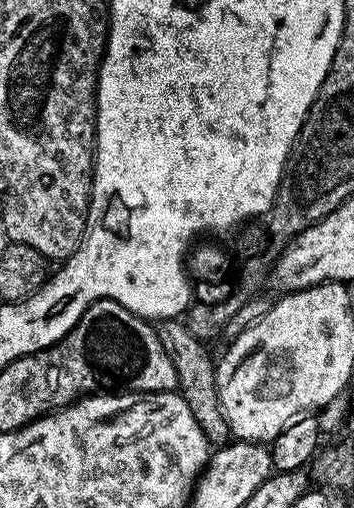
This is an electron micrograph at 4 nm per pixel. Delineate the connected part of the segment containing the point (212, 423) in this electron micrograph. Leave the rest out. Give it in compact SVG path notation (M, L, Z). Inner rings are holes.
M181 318L159 319L156 330L164 353L168 353L168 357L172 357L172 365L176 365L177 390L184 397L184 401L188 401L192 409L192 417L196 417L200 429L206 434L211 444L225 444L231 438L231 433L226 424L222 406L218 403L216 363L213 358L210 360L210 355L206 352L207 344L203 340L192 337L192 333L188 333L185 322Z

